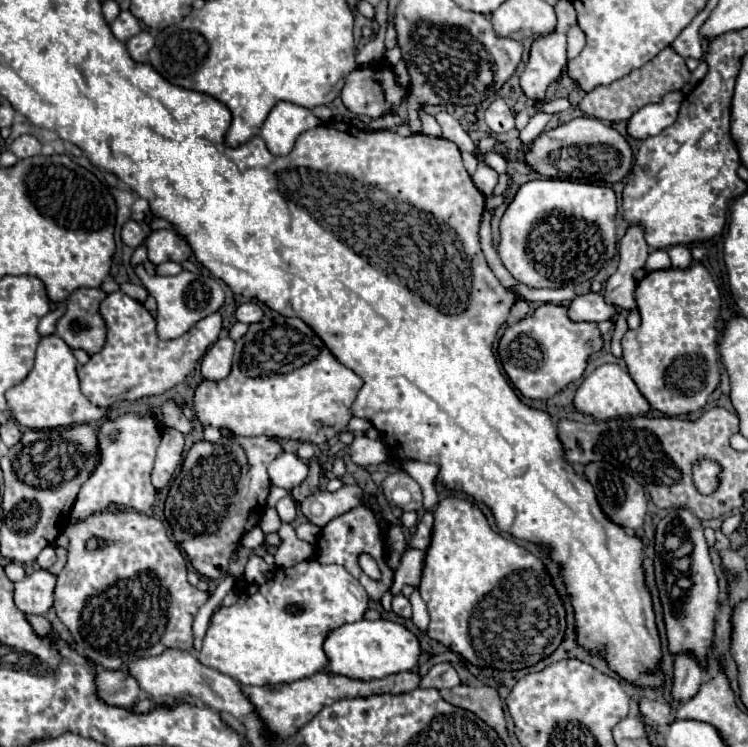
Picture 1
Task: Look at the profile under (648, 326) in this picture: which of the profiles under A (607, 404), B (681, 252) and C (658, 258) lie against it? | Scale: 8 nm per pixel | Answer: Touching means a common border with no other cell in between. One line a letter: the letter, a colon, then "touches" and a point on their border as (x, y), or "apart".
A: touches (638, 388)
B: touches (682, 268)
C: touches (659, 269)

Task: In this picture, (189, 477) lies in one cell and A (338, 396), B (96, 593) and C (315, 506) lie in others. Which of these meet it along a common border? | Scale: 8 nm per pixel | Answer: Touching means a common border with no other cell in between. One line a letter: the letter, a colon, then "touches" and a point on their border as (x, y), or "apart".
A: touches (254, 436)
B: touches (178, 545)
C: apart

